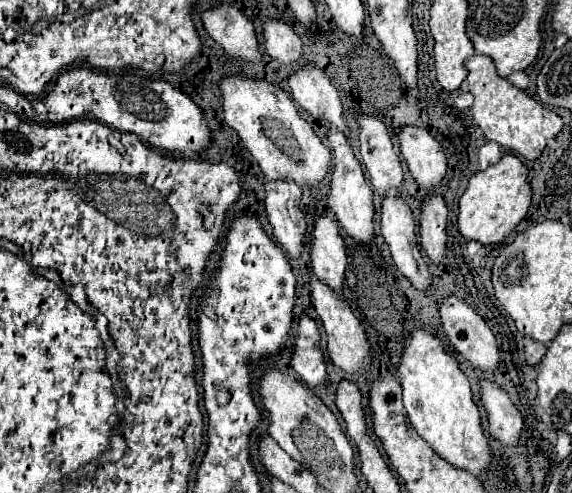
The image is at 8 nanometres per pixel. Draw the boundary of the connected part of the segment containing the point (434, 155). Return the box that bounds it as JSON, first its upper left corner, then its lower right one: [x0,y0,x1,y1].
[399,126,447,188]

